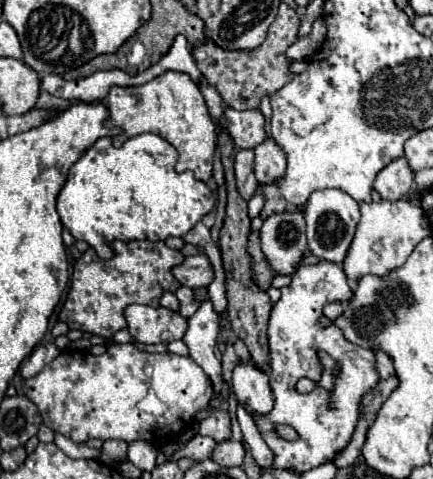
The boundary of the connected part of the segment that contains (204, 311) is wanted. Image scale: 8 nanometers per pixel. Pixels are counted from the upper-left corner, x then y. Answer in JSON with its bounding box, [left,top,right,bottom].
[183,299,221,395]

